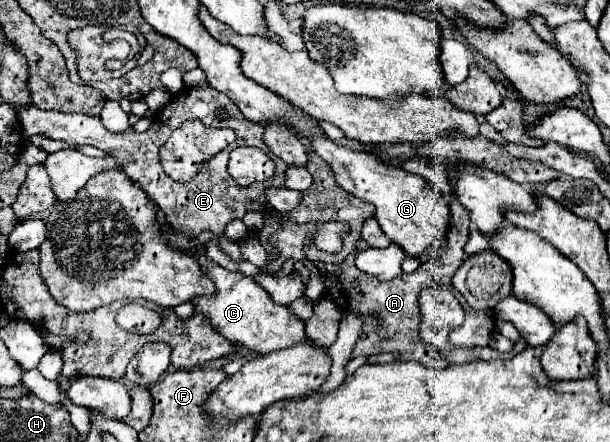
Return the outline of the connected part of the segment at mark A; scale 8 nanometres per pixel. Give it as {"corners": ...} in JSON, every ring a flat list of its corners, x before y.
{"corners":[[454,199,454,203,448,205,452,209,452,227,450,235,446,237,446,247,442,247,442,251,434,251,434,259,424,259,422,265,410,275,402,273,392,281,378,281,354,267,354,255,348,255,340,265,322,263,322,267,318,267,326,285,326,297,344,307,346,311,360,313,364,319,362,333,366,335,362,335,362,339,356,341,352,357,392,351,398,353,400,361,418,361,434,369,442,369,448,365,446,359,442,359,442,355,430,343,426,343,424,337,420,337,422,313,418,307,420,293,430,285,450,285,450,279,466,259,464,245,470,235,470,211,462,203,458,203,458,199]]}

